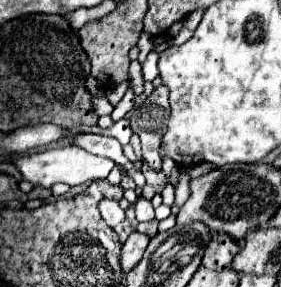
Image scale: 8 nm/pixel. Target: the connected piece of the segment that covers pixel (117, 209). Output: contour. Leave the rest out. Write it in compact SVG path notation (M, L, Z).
M104 199L99 203L99 211L103 220L113 228L125 219L125 211L115 200Z

